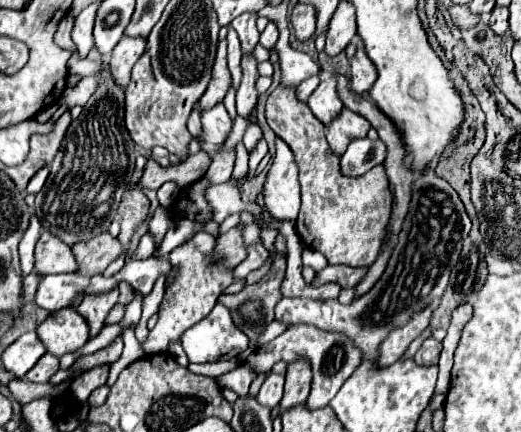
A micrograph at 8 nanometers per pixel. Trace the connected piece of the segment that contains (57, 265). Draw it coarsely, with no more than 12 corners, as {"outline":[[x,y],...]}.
{"outline":[[48,231],[34,249],[34,271],[74,273],[66,243]]}

